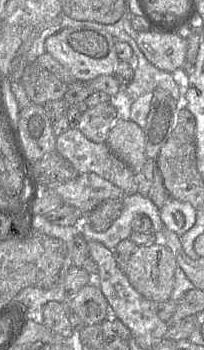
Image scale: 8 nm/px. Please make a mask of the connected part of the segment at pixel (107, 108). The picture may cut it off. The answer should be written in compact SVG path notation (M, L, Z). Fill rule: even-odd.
M109 102L100 103L82 112L78 129L89 140L107 142L111 127L118 119L116 108Z

